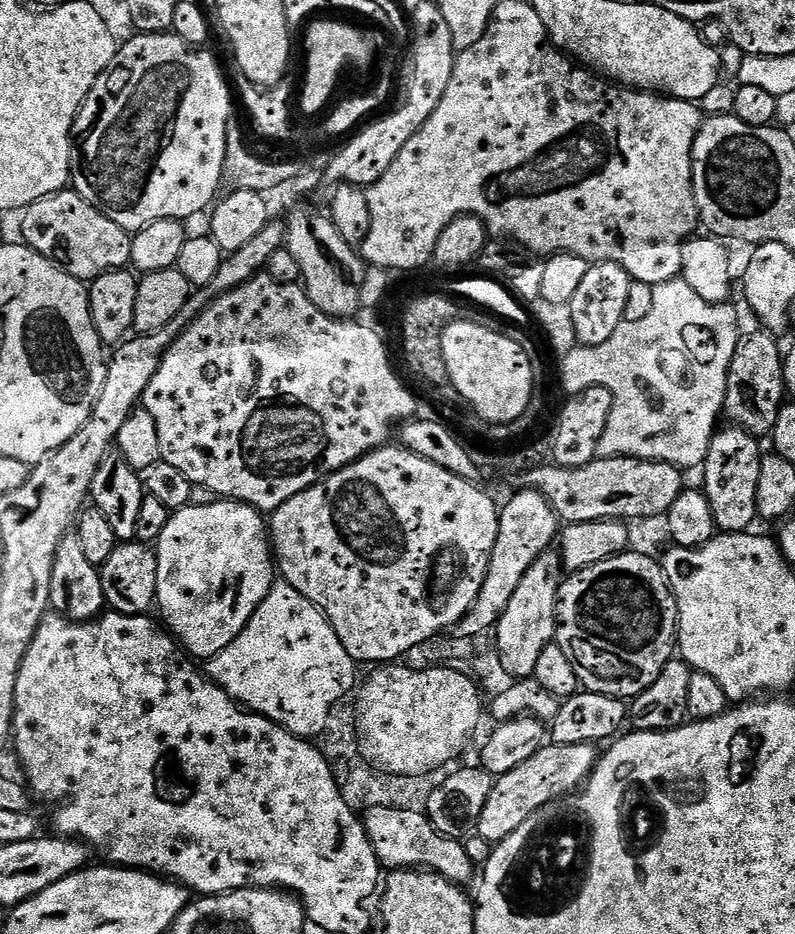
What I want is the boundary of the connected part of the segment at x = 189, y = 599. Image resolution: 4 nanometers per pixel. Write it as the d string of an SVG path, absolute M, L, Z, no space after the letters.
M220 498L212 503L216 504L193 502L187 508L171 513L166 530L162 530L154 545L158 562L155 607L158 612L160 608L159 619L192 658L211 658L226 650L226 646L238 638L246 622L250 622L254 610L258 610L262 598L266 598L274 583L274 553L265 517L250 505L236 500Z

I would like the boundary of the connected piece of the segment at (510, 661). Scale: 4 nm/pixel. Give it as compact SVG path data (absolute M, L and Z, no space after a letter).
M559 551L543 552L530 566L530 570L518 582L518 590L514 590L514 598L510 598L510 606L506 606L506 614L502 614L500 623L494 629L496 636L495 651L500 653L502 666L514 678L532 678L536 675L538 657L548 644L553 643L556 635L556 598L560 594L562 583L562 561Z

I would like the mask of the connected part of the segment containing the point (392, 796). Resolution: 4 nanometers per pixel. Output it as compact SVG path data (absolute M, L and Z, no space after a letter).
M347 699L339 700L334 710L330 710L330 718L326 718L326 730L322 730L318 737L318 747L332 772L344 770L344 776L342 772L342 779L339 781L340 793L354 810L390 806L398 810L424 812L430 794L434 794L434 790L438 790L438 786L442 786L442 782L446 782L450 775L448 768L434 770L429 776L391 776L388 772L376 771L360 754L356 705Z

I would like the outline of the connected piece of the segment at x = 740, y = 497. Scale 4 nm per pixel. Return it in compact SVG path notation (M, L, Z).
M724 426L713 436L702 465L704 497L714 510L714 522L724 534L744 534L752 523L757 523L758 470L762 459L761 441L748 433L744 426Z

